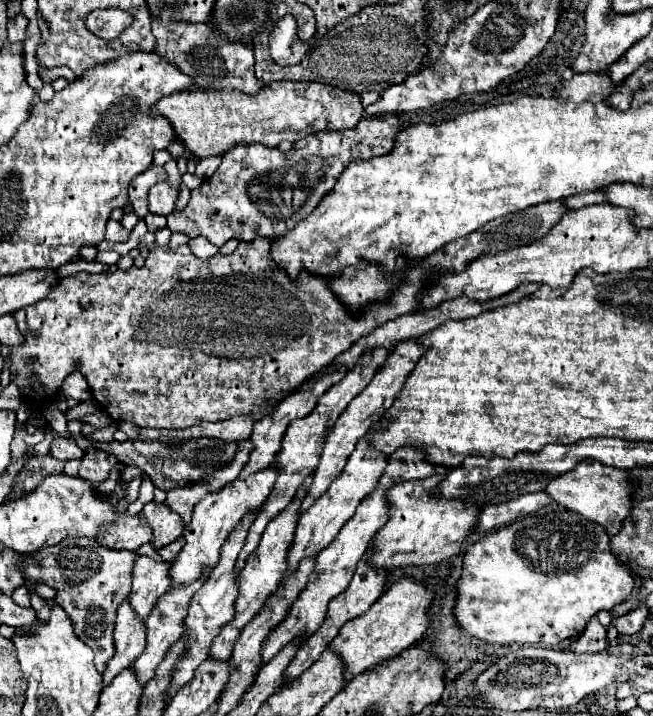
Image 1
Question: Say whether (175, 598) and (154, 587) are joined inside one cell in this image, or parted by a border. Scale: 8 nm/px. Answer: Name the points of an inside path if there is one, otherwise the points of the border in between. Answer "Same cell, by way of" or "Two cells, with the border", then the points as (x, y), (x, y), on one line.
Two cells, with the border (145, 620), (152, 612), (152, 607), (154, 607), (156, 601), (161, 596), (164, 596), (164, 593), (167, 593), (172, 585)

